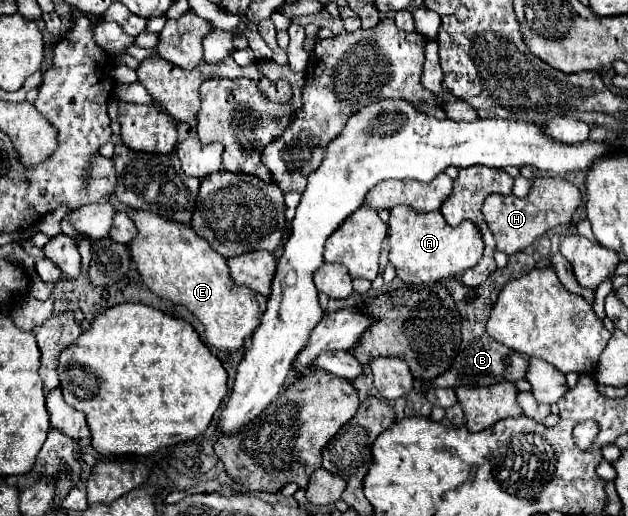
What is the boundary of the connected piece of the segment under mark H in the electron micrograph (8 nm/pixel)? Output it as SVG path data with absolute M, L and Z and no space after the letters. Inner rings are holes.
M542 176L534 180L532 190L526 198L516 198L514 194L508 196L492 194L490 198L486 198L482 206L482 214L496 238L498 250L502 250L504 254L516 254L528 248L534 242L534 238L546 234L548 230L560 224L568 224L580 204L582 204L582 194L574 184L570 184L564 178Z

